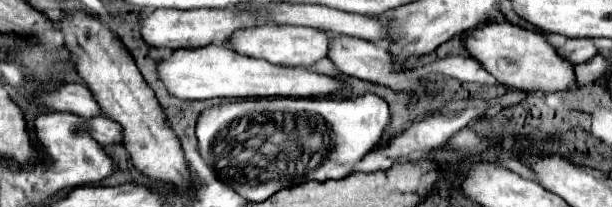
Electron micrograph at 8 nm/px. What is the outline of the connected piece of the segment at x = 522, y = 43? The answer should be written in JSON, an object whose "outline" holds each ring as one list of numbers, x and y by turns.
{"outline":[[509,21,479,25,465,37,465,47,503,85,543,93,571,93,581,89,573,63,563,59,541,33,517,27]]}

